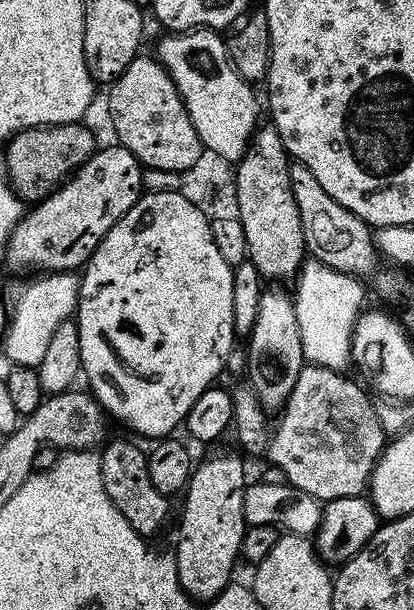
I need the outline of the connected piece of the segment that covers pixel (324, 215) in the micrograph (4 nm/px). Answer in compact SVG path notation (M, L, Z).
M297 163L291 164L290 182L292 183L292 199L296 199L296 208L300 211L300 227L304 227L304 243L307 254L313 260L324 263L349 277L367 279L378 269L380 254L375 234L371 226L366 224L348 207L336 203L324 187L316 180L316 175L308 171L308 167Z

